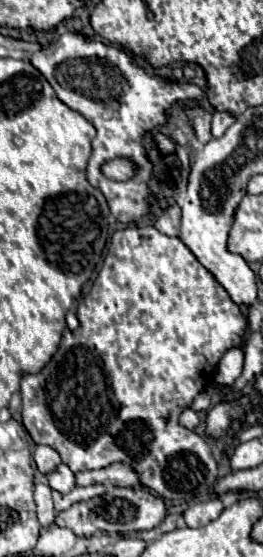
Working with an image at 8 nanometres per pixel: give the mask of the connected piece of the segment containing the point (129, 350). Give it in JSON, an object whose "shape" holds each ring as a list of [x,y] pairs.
{"shape":[[[138,227],[138,229],[122,229],[116,231],[112,235],[110,241],[110,249],[108,255],[104,259],[104,265],[96,277],[96,281],[92,283],[92,289],[88,295],[82,295],[78,299],[78,309],[76,309],[76,317],[80,321],[80,327],[74,329],[70,333],[70,337],[64,337],[58,351],[54,353],[52,361],[36,375],[24,375],[20,385],[20,395],[22,395],[22,423],[28,429],[30,437],[36,443],[48,445],[52,449],[56,449],[62,457],[62,461],[74,469],[74,473],[78,471],[86,471],[86,469],[102,469],[108,467],[116,461],[122,463],[130,463],[134,465],[134,469],[138,469],[138,473],[142,473],[142,485],[146,485],[148,489],[152,489],[156,495],[160,495],[162,499],[196,499],[200,495],[204,495],[204,491],[208,491],[214,483],[216,483],[216,475],[218,475],[218,465],[212,457],[212,451],[206,443],[204,437],[196,435],[194,431],[186,429],[180,425],[178,417],[184,409],[188,409],[194,401],[194,397],[198,393],[202,393],[210,381],[212,381],[212,373],[220,361],[220,357],[240,345],[240,337],[244,333],[246,321],[238,309],[238,305],[230,299],[230,295],[226,293],[226,289],[216,281],[216,277],[194,257],[194,253],[178,239],[178,237],[168,237],[164,233],[160,233],[154,227]]]}

